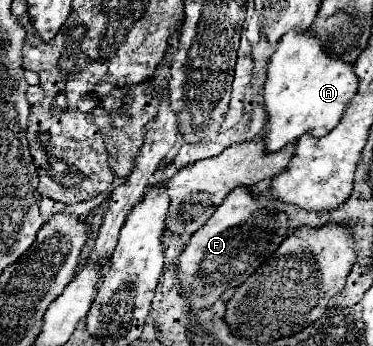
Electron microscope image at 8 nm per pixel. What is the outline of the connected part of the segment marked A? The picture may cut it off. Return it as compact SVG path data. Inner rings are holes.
M313 28L287 32L267 66L265 108L269 112L267 150L275 152L289 142L295 142L305 132L325 136L331 132L357 92L357 76L353 64L337 56L329 56Z

